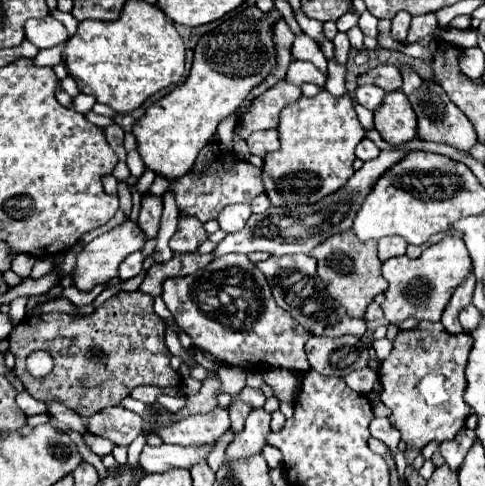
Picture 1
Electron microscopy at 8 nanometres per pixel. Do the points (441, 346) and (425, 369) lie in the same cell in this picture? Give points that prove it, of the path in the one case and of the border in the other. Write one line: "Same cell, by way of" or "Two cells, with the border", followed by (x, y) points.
Same cell, by way of (421, 363)

